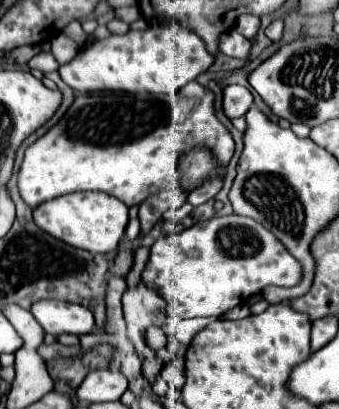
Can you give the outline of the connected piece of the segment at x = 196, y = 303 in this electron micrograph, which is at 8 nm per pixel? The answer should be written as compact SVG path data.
M238 214L214 216L210 220L194 224L192 228L186 228L180 234L164 236L156 240L156 244L150 248L150 258L142 272L142 280L166 298L168 306L178 314L178 318L220 316L226 310L238 304L244 304L252 294L262 292L264 286L268 284L294 286L298 284L300 276L302 276L302 270L298 260L290 256L290 252L286 252L280 240L256 220L238 216Z

